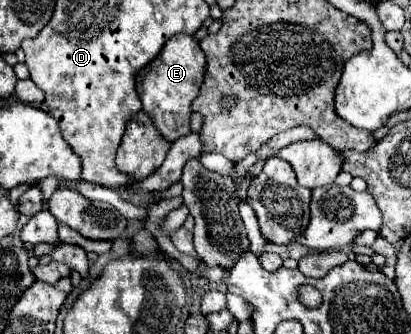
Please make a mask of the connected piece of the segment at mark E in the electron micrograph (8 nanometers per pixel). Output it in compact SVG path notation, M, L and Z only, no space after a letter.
M174 35L162 47L160 55L142 71L142 109L170 143L190 133L190 103L200 91L204 73L206 55L200 49L198 39L190 35Z

